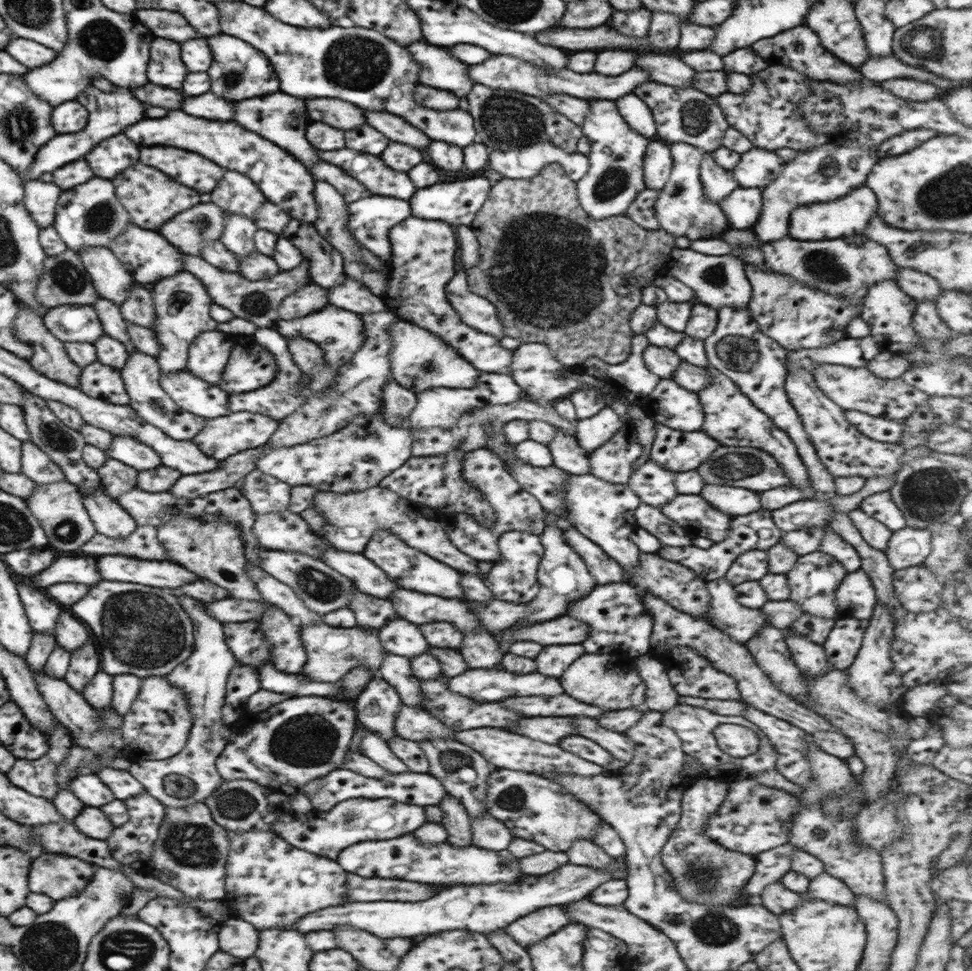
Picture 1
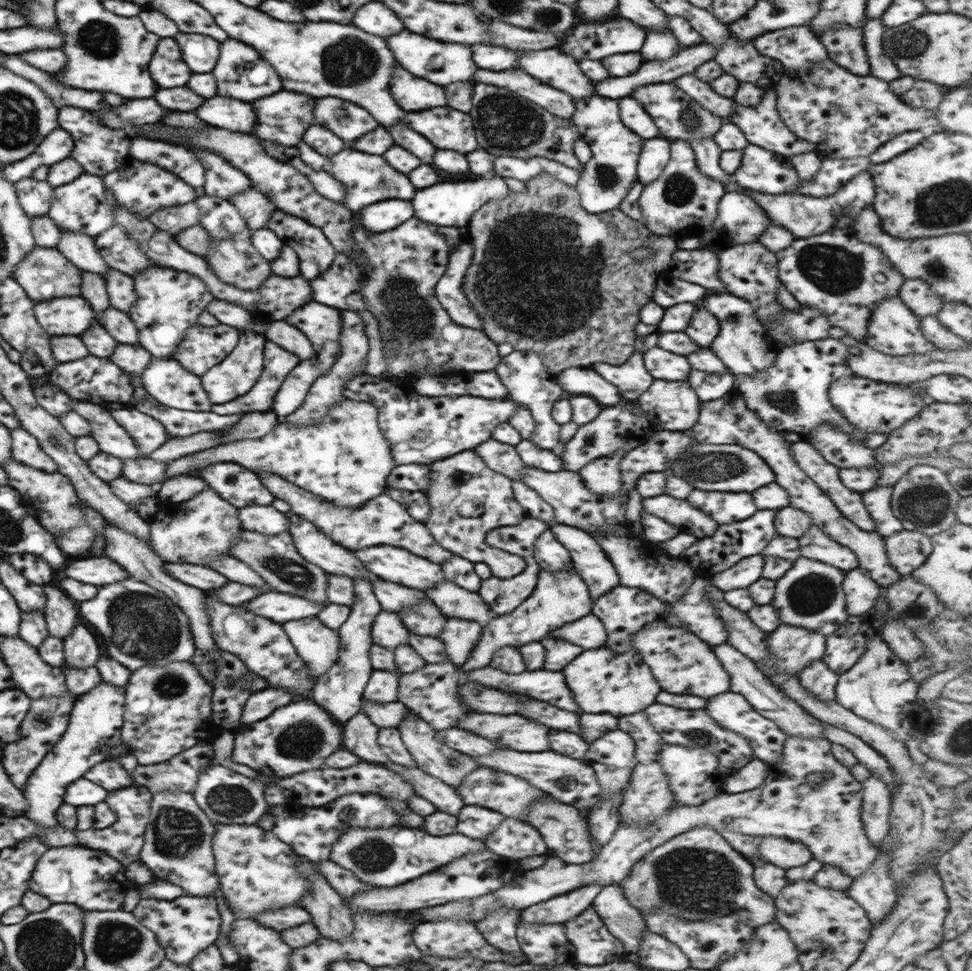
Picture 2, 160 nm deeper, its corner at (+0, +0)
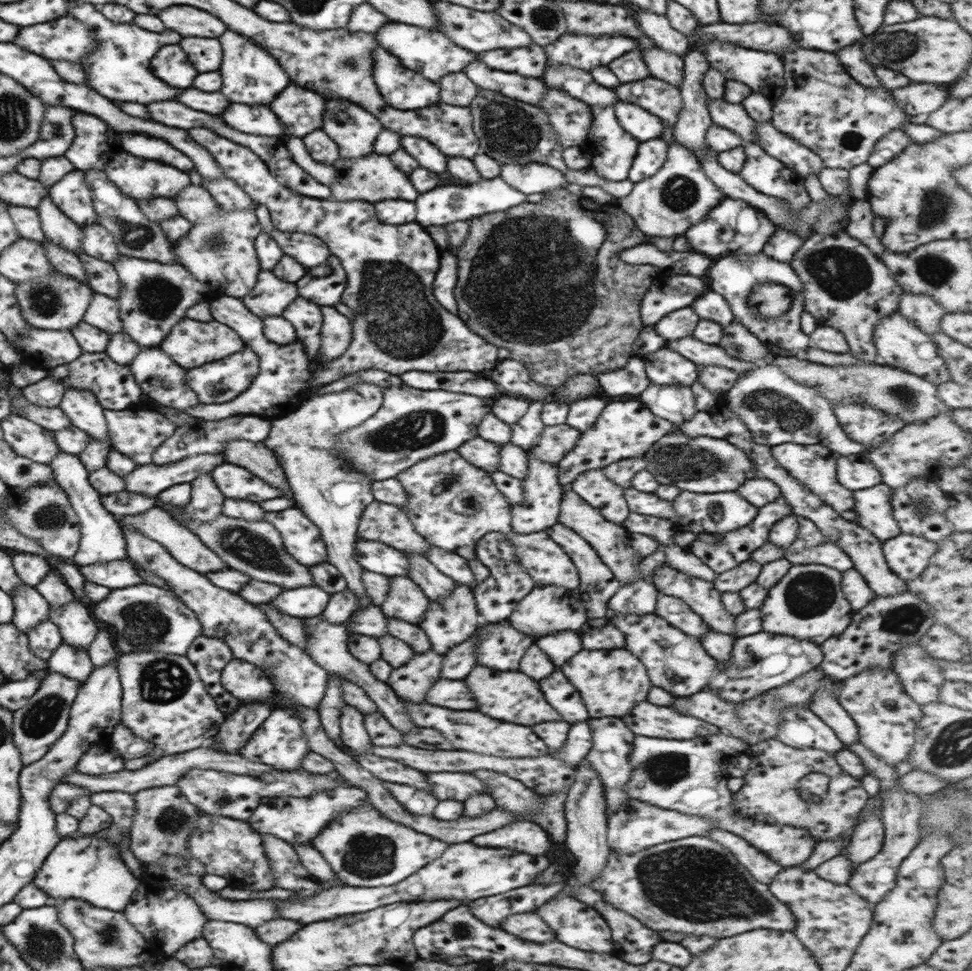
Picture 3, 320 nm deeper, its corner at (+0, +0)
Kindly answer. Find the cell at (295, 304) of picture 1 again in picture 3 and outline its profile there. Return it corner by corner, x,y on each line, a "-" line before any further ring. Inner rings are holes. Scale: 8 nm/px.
260,271
254,288
243,297
245,307
261,319
280,316
292,299
298,297
295,283
284,282
272,271

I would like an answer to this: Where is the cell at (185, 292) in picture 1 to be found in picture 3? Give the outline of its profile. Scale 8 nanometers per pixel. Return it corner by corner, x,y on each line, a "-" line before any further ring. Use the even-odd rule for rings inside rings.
120,255
114,260
112,266
116,269
119,278
119,317
126,333
141,347
158,347
175,324
185,319
186,311
190,310
197,302
204,301
208,292
212,290
209,284
196,280
196,277
180,263
161,263
160,261
141,259

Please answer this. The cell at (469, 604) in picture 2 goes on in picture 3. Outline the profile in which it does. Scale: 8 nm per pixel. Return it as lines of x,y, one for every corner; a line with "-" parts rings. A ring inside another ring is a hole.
408,553
408,577
424,592
431,601
446,600
454,590
456,582
445,576
424,555

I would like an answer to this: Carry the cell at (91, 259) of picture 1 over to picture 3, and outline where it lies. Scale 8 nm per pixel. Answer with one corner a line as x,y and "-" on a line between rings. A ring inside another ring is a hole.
48,197
42,198
35,208
38,211
42,231
46,239
54,244
62,245
76,256
84,253
81,249
82,228
69,219

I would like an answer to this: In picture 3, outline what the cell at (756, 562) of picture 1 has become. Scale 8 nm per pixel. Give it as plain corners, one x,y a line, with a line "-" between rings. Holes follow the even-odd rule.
748,559
714,578
714,587
722,593
740,593
746,586
756,583
762,564

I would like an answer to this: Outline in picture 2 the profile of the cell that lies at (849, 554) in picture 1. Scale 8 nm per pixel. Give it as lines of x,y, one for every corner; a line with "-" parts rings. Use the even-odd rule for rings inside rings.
812,525
797,538
800,556
810,560
824,561
844,572
859,568
856,555
845,546
832,540
821,528

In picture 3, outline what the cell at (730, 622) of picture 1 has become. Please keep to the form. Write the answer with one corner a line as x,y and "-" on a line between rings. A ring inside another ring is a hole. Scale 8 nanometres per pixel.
660,594
656,604
655,614
666,620
668,624
679,628
689,636
699,639
710,630
704,620
688,607
680,598

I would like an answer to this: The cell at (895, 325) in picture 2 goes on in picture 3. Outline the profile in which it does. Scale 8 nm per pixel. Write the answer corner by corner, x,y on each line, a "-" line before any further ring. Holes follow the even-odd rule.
897,311
878,323
873,334
873,341
880,359
885,364
904,368
911,374
938,385
949,382
951,375
931,337

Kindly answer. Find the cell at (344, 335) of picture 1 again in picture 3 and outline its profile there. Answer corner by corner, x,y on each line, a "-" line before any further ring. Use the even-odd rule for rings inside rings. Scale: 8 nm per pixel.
300,296
292,299
281,314
295,328
311,357
318,357
321,347
322,311
318,304

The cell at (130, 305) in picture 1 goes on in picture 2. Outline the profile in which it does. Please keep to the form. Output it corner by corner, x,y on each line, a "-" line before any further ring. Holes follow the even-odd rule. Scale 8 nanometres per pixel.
108,267
103,279
111,306
129,314
129,308
136,300
133,277

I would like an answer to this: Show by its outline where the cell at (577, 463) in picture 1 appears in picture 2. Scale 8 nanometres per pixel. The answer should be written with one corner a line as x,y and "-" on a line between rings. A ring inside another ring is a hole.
515,349
512,353
502,357
494,372
508,389
508,399
528,407
534,417
536,428
527,439
538,448
551,450
561,458
565,447
565,443
560,440
561,425
551,415
554,403
567,396
562,386
557,383
558,375
548,373
548,370
542,364
542,359
535,352
520,352
519,349

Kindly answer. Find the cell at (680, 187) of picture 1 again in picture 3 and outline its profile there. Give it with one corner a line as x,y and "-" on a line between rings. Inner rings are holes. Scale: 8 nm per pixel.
672,142
667,148
667,160
654,176
634,183
628,196
616,202
635,222
636,227
647,236
686,236
692,224
699,223
724,199
725,194
706,176
696,155
684,145

